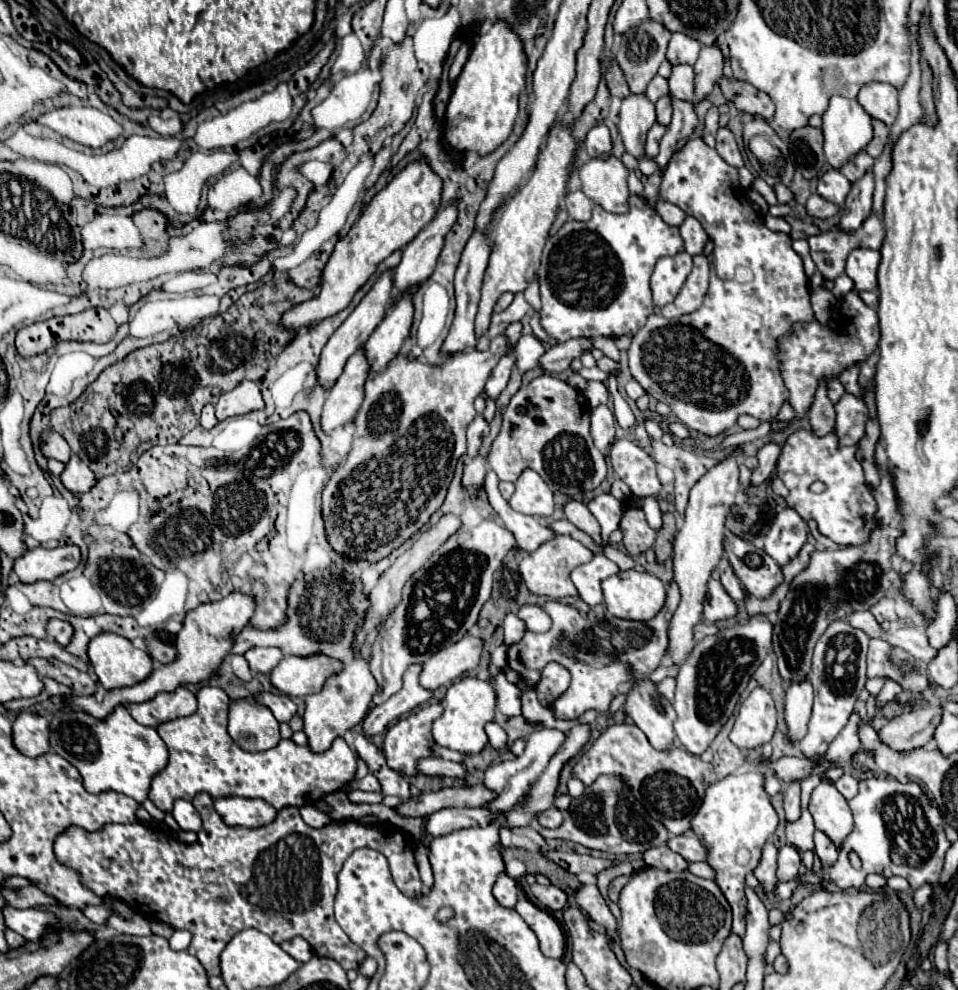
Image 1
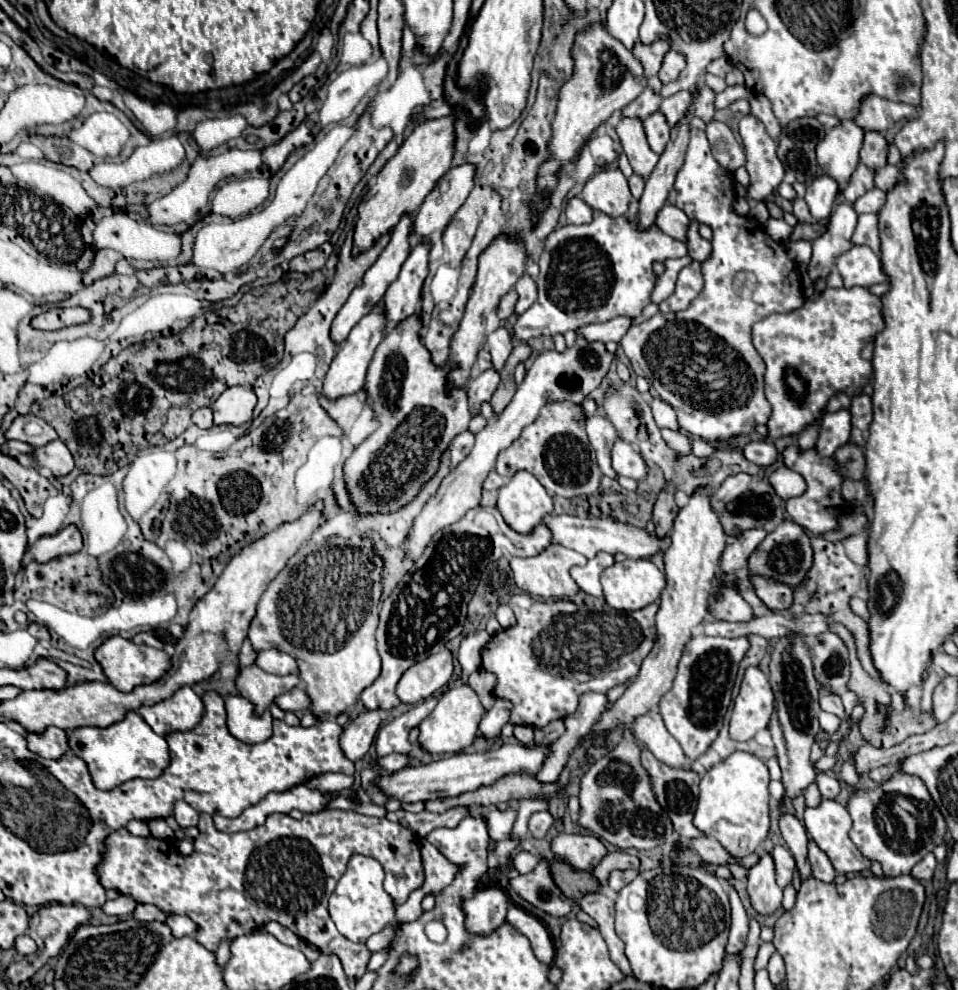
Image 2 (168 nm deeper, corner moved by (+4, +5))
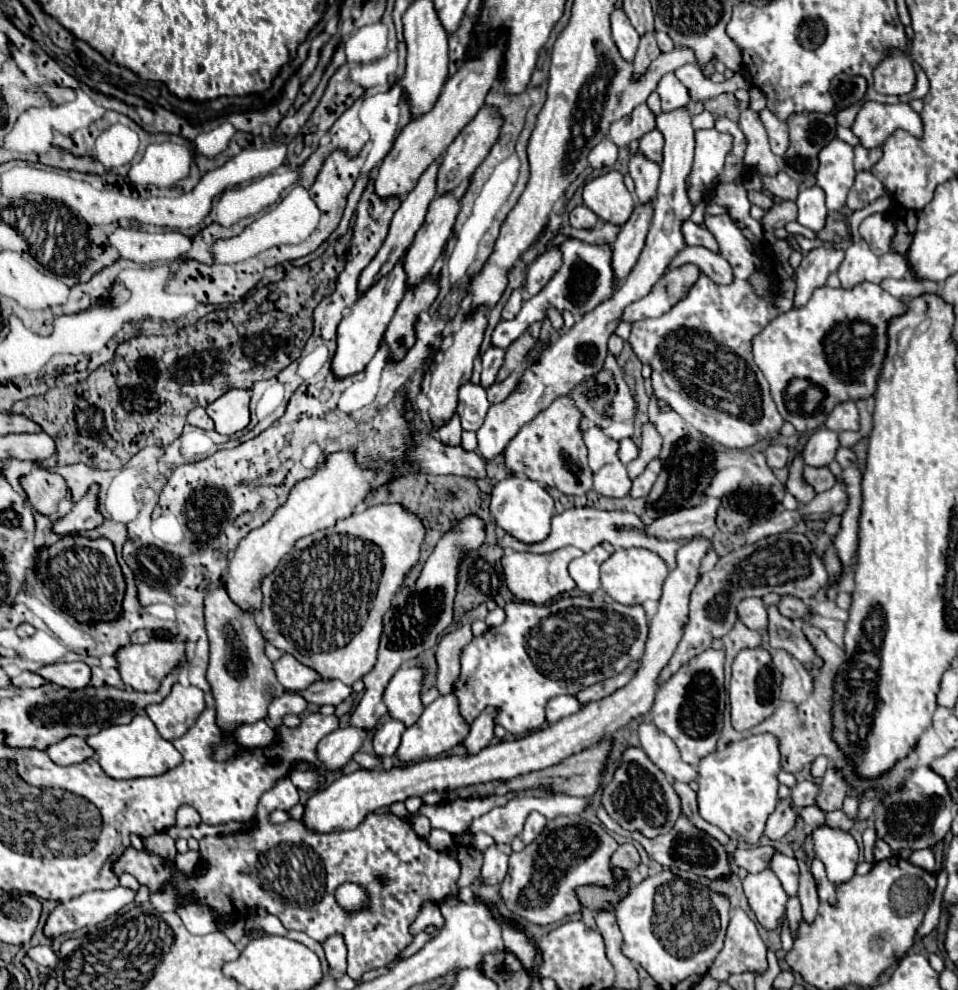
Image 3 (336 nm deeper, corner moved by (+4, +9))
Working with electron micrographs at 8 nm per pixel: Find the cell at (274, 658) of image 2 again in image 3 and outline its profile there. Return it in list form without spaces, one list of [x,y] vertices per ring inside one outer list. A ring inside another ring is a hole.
[[[283,655],[279,661],[273,663],[279,683],[285,691],[303,691],[311,683],[319,681],[319,673],[307,665],[301,665],[293,655]]]

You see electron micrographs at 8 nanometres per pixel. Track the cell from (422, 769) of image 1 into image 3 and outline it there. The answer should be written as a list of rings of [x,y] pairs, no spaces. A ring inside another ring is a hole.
[[[357,751],[357,753],[353,755],[353,761],[357,761],[363,769],[377,769],[377,767],[381,767],[381,759],[379,759],[379,757],[367,755],[367,753],[363,753],[363,751]]]

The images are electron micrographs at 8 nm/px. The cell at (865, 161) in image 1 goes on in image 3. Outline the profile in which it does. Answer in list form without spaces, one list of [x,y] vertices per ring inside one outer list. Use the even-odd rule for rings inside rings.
[[[869,171],[857,173],[855,185],[853,185],[853,189],[847,197],[847,207],[853,209],[853,211],[863,209],[869,203],[873,203],[875,199],[883,197],[883,195],[885,195],[885,187],[877,177],[873,177]]]

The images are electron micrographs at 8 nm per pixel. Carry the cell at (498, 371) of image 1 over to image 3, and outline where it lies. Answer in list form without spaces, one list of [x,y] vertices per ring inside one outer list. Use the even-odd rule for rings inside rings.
[[[467,383],[459,389],[459,405],[457,405],[457,415],[461,419],[461,427],[465,431],[479,431],[479,427],[485,421],[489,409],[487,393],[481,385]]]

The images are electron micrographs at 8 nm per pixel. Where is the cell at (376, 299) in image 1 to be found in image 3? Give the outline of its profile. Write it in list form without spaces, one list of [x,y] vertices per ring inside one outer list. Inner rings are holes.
[[[433,161],[427,171],[419,177],[417,185],[407,193],[407,197],[401,201],[401,207],[395,211],[395,217],[391,221],[391,227],[389,227],[389,235],[387,239],[383,241],[383,247],[379,249],[377,257],[373,257],[373,261],[365,267],[365,273],[361,273],[361,293],[365,289],[369,289],[369,285],[373,285],[373,281],[379,281],[385,273],[389,273],[389,269],[393,269],[393,265],[401,259],[401,255],[411,247],[413,243],[413,237],[417,233],[417,229],[423,225],[425,221],[425,213],[427,213],[427,207],[429,203],[435,199],[437,195],[437,189],[435,189],[435,181],[437,181],[437,171],[439,171],[439,161]]]

